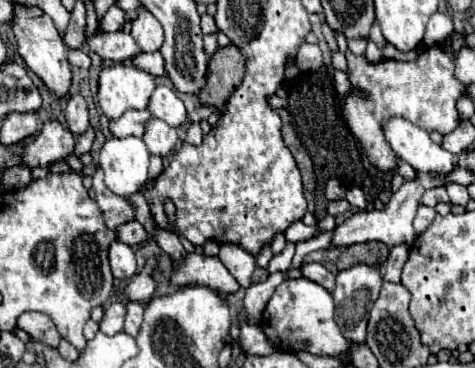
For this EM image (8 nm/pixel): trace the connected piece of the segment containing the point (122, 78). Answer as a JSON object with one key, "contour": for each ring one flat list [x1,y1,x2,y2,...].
{"contour":[[131,63,105,67,99,73,99,107,113,121,129,109,145,109,153,89,155,77]]}

